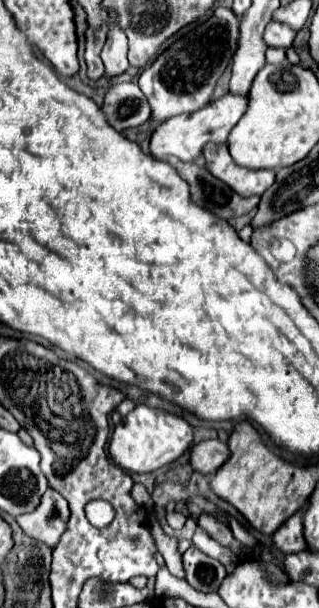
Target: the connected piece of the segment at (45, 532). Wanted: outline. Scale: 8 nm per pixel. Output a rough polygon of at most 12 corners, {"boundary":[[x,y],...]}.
{"boundary":[[47,489],[39,507],[17,517],[29,537],[55,547],[65,531],[65,497]]}

